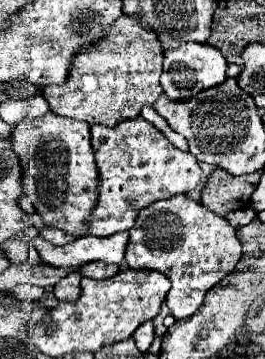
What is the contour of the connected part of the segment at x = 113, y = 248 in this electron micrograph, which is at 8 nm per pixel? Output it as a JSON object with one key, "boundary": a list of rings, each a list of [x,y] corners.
{"boundary":[[[115,233],[111,237],[85,235],[67,245],[55,247],[47,243],[41,235],[31,239],[30,244],[39,251],[41,259],[49,265],[85,265],[89,261],[103,261],[121,265],[125,259],[129,233]]]}

